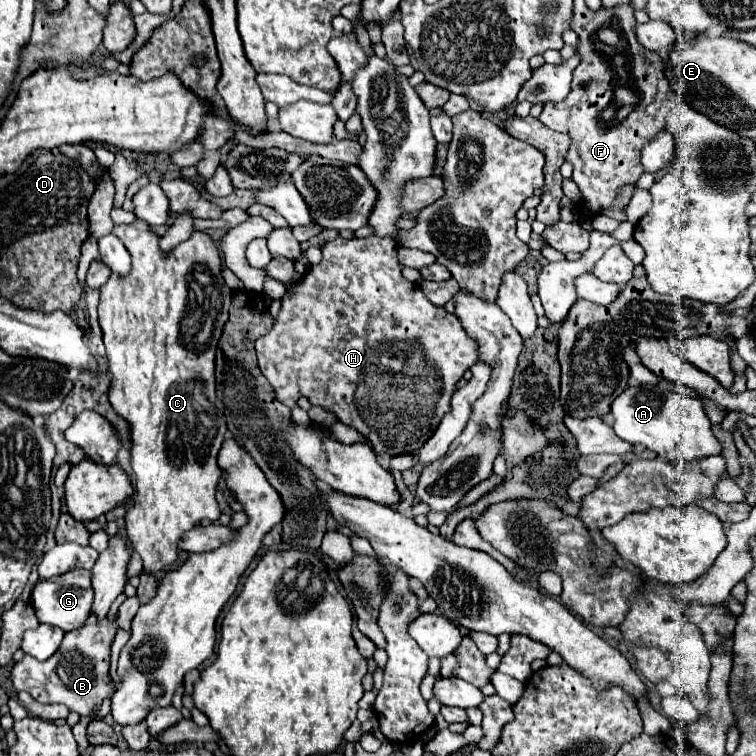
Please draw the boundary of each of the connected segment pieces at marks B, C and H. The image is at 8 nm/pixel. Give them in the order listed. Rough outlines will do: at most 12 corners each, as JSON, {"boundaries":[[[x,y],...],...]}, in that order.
{"boundaries":[[[90,614],[46,662],[24,656],[14,688],[94,714],[116,690],[116,620]],[[212,238],[100,288],[108,402],[130,426],[144,572],[220,518],[214,354],[232,300]],[[336,238],[256,340],[376,454],[418,456],[474,366],[396,242]]]}

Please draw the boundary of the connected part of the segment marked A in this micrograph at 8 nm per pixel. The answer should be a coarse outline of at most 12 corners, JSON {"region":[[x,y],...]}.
{"region":[[660,386],[612,402],[614,432],[664,460],[722,452],[698,398]]}

